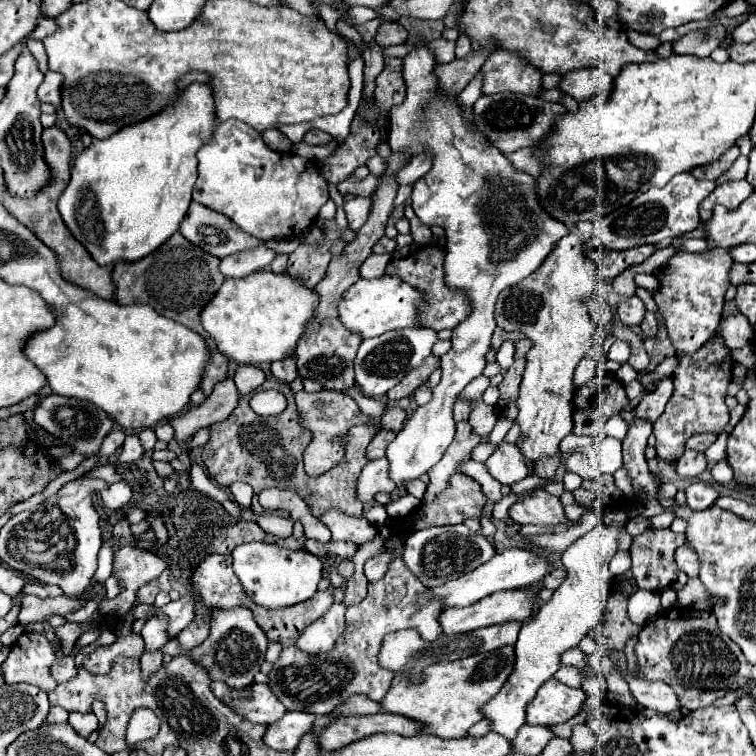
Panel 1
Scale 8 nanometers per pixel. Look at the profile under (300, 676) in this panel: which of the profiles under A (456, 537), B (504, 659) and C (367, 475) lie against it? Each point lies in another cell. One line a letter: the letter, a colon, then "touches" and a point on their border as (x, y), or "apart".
A: touches (413, 574)
B: touches (388, 689)
C: apart

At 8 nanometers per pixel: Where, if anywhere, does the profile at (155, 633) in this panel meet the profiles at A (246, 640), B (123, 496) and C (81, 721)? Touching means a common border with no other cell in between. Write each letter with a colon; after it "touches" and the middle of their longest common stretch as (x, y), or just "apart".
A: touches (167, 642)
B: apart
C: apart

